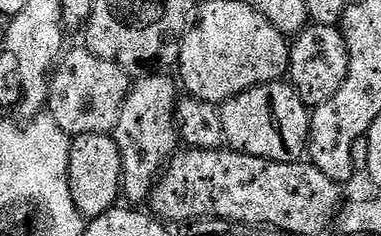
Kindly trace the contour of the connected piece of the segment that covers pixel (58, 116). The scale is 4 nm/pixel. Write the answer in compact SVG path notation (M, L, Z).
M86 48L68 49L50 75L45 110L68 136L111 134L132 85L127 71L116 62L98 58Z

